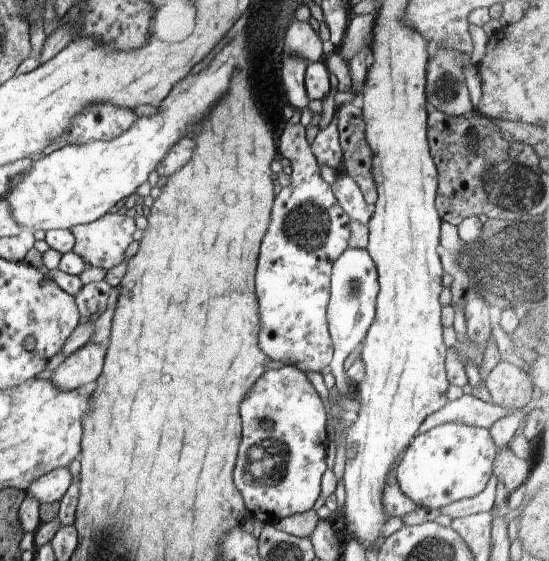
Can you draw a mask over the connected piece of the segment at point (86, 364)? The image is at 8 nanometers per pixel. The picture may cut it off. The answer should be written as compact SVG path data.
M88 342L68 356L52 372L48 381L61 392L76 390L79 386L95 382L104 365L105 348L106 345Z

